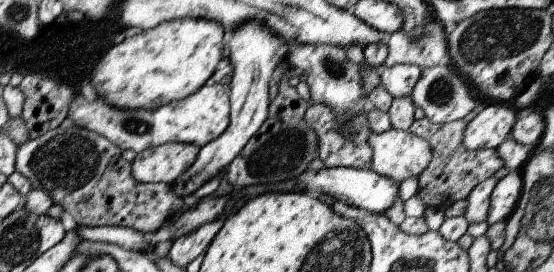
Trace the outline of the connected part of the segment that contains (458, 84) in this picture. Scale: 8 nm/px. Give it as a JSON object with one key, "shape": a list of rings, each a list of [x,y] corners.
{"shape":[[[439,64],[421,71],[421,77],[409,96],[415,106],[422,108],[426,118],[434,124],[458,122],[471,113],[477,105],[474,95],[470,93],[465,78],[451,64]]]}

